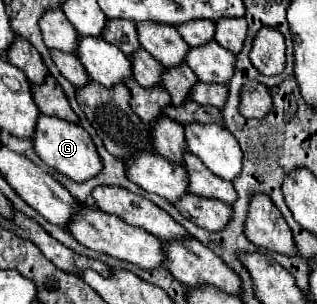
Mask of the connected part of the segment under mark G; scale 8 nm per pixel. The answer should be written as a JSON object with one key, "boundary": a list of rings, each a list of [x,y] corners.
{"boundary":[[[40,116],[38,124],[36,124],[36,134],[34,134],[34,150],[36,154],[42,158],[42,162],[54,170],[58,170],[60,174],[68,176],[74,182],[86,182],[90,178],[96,178],[102,172],[102,158],[96,150],[96,144],[92,142],[90,134],[72,122],[60,120],[60,118],[52,118],[52,116]]]}

